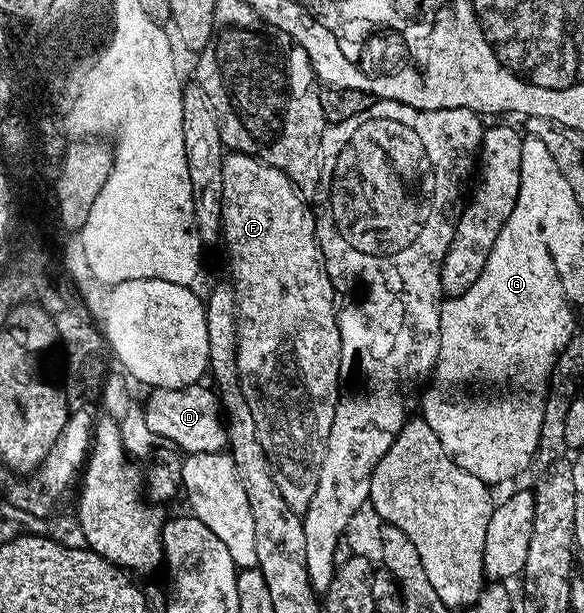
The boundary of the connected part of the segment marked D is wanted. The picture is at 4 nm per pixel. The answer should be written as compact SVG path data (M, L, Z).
M205 384L189 385L182 389L150 389L142 408L146 425L152 433L164 436L173 446L178 445L185 454L219 453L228 443L226 426L217 394Z

